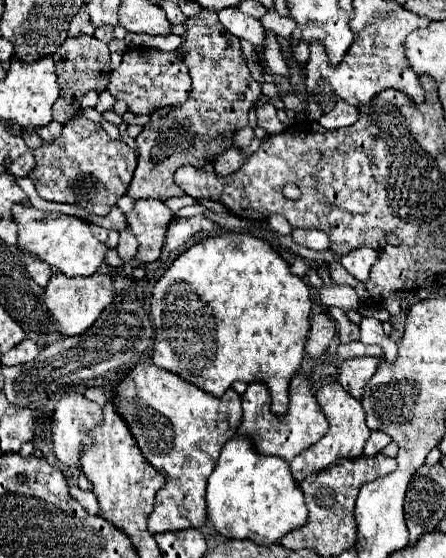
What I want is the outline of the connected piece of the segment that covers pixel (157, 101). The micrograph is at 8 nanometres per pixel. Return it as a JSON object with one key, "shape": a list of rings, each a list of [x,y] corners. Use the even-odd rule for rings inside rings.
{"shape":[[[130,47],[124,53],[122,65],[112,73],[108,91],[116,99],[126,101],[128,109],[134,115],[148,115],[160,107],[182,105],[190,91],[190,77],[180,51],[160,51],[154,47],[144,47],[144,49]]]}

